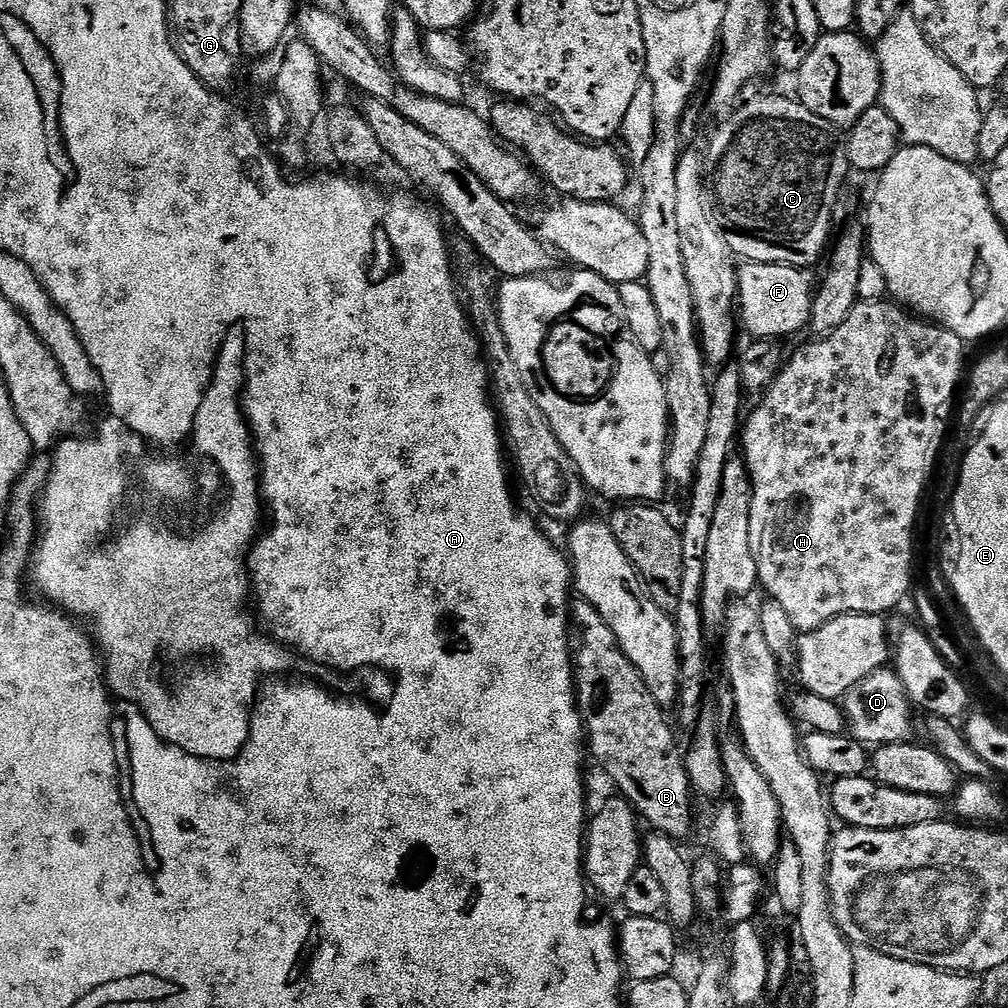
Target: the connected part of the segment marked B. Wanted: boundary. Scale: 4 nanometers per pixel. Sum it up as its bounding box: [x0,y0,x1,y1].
[570,598,694,841]

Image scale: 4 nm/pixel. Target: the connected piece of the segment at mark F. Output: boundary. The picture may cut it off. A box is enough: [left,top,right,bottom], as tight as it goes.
[738,261,814,342]

